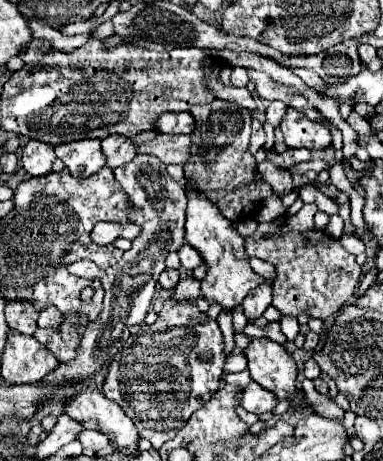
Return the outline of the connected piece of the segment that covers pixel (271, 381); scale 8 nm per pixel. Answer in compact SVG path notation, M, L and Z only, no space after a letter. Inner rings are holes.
M259 337L251 341L245 355L249 359L251 379L271 391L277 401L289 401L293 409L309 405L305 397L297 395L297 365L283 345Z

